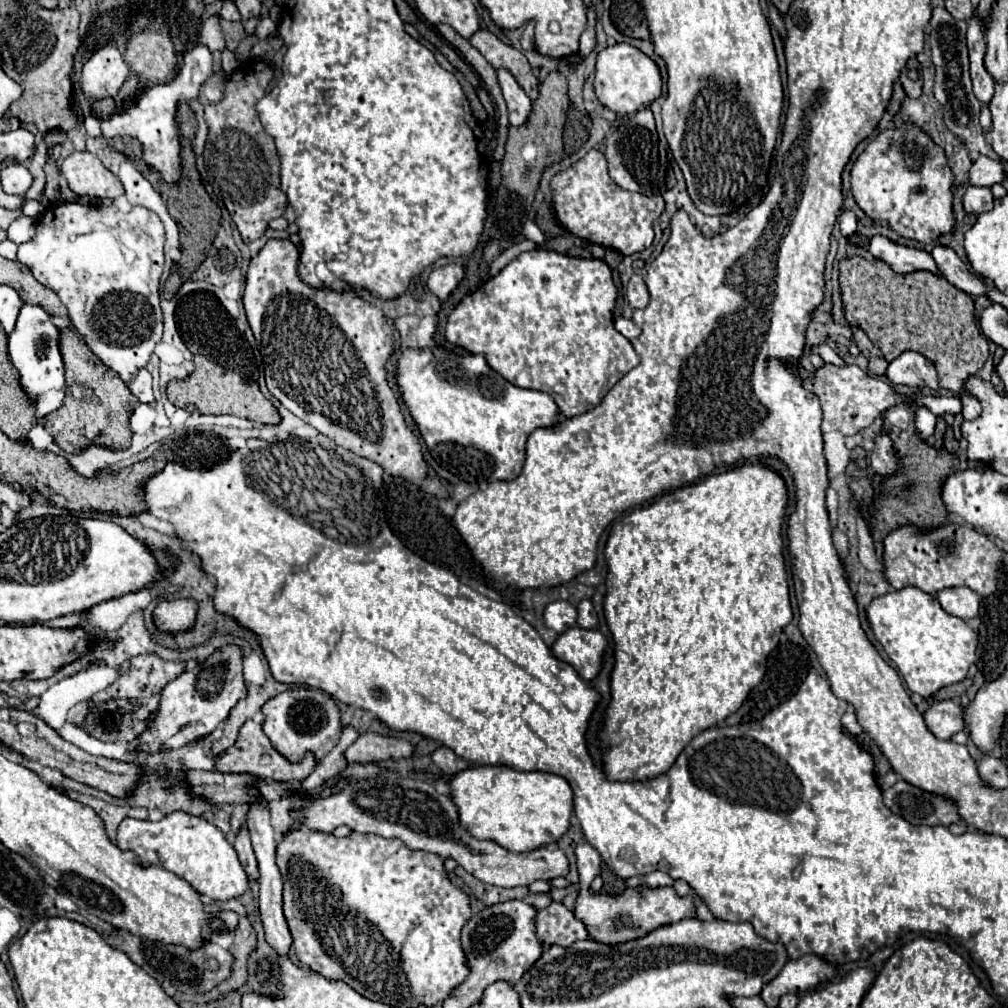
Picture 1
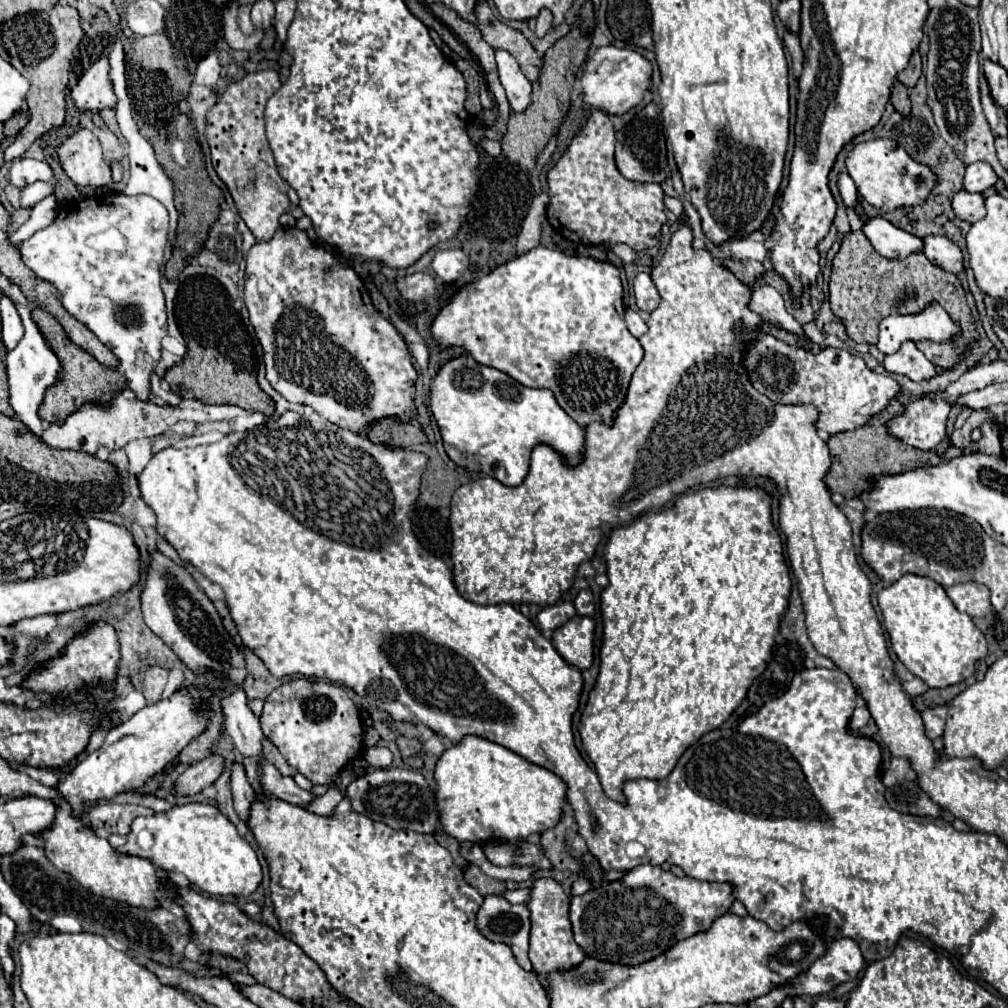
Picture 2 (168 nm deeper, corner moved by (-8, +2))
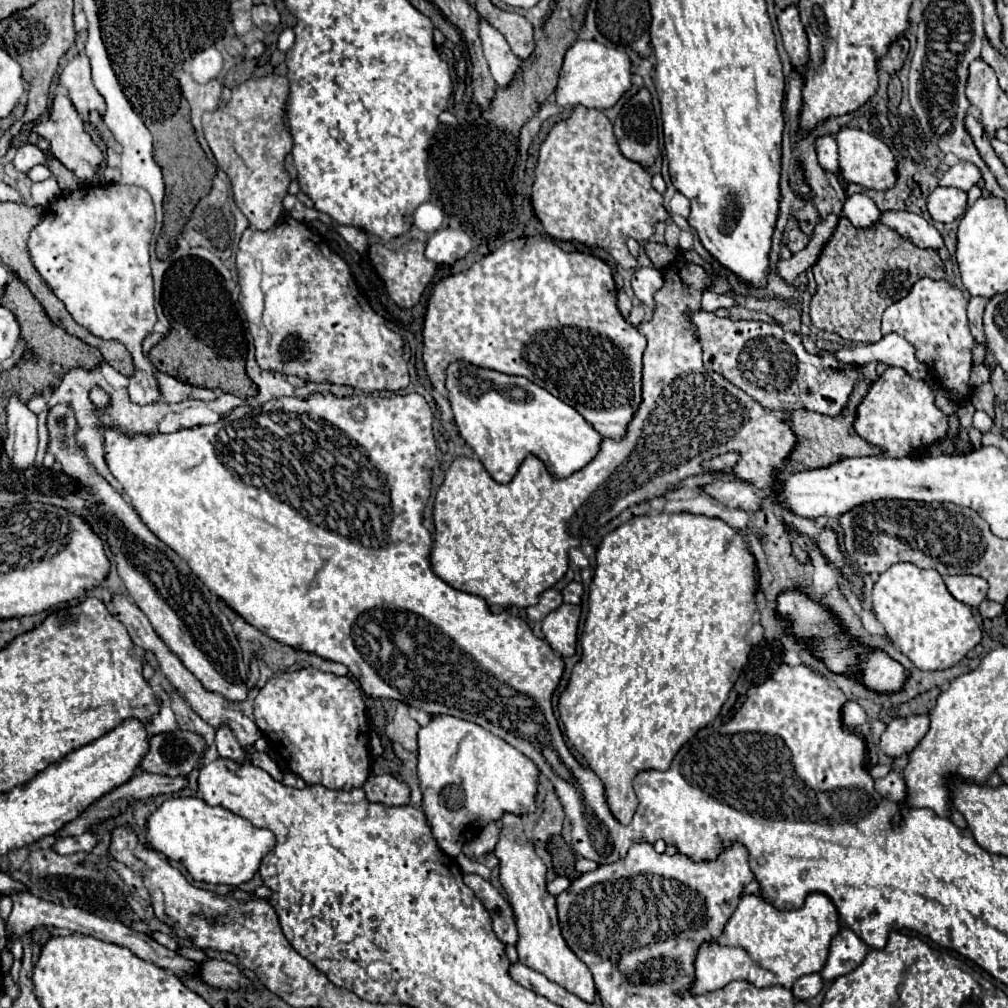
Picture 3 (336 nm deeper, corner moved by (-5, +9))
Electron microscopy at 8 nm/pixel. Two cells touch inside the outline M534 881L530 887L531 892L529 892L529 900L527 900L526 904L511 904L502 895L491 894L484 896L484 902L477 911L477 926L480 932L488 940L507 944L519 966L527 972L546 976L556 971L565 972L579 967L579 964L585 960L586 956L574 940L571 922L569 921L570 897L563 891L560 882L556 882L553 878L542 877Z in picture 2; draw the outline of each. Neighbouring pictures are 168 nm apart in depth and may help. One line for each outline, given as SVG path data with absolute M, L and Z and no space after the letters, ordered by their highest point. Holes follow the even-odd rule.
M542 877L534 881L526 902L531 922L528 956L534 973L546 976L556 971L565 972L579 967L586 956L574 940L569 921L570 897L563 891L560 882L553 878Z
M502 895L484 896L484 902L477 911L477 926L483 936L493 942L507 944L511 948L512 955L516 958L519 966L527 972L534 972L529 961L529 939L530 939L530 914L526 904L511 904Z

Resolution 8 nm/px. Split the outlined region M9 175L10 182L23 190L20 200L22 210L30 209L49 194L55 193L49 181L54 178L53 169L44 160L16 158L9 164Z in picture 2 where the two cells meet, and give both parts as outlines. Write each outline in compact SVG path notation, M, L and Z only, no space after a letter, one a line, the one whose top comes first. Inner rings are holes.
M19 157L9 164L10 182L17 188L38 181L49 181L54 178L53 169L44 162L35 158Z
M50 181L33 182L22 188L22 190L23 193L20 200L22 210L25 208L30 209L37 202L49 196L49 194L55 193L53 184Z

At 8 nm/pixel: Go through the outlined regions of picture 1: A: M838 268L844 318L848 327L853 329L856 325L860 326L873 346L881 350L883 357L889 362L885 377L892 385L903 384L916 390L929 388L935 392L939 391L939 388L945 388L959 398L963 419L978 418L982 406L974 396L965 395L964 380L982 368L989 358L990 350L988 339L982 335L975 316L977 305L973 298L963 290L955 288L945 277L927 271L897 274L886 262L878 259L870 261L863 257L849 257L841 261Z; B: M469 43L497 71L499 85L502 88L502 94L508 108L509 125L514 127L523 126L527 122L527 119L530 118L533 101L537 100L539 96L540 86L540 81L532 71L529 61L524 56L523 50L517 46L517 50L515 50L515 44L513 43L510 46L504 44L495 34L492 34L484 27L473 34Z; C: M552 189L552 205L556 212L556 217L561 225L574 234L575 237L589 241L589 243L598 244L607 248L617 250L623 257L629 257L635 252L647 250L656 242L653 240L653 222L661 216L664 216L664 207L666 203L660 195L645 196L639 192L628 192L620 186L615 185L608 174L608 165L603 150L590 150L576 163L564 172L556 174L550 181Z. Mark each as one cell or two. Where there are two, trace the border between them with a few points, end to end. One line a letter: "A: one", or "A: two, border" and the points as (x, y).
A: two, border (889, 363), (903, 351), (918, 351), (934, 364), (940, 387)
B: two, border (497, 71), (501, 68), (505, 69), (532, 101)
C: one

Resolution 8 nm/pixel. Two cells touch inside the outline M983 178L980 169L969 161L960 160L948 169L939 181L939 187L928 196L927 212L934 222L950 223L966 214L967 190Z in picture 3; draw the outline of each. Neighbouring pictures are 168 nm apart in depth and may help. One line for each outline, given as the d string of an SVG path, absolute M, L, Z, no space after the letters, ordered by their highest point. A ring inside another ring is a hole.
M960 160L959 163L957 162L956 165L948 169L944 177L941 177L939 186L967 191L977 185L976 183L982 178L983 175L976 165L969 163L969 161Z
M936 187L928 196L927 212L934 222L950 223L966 214L968 193L953 187Z

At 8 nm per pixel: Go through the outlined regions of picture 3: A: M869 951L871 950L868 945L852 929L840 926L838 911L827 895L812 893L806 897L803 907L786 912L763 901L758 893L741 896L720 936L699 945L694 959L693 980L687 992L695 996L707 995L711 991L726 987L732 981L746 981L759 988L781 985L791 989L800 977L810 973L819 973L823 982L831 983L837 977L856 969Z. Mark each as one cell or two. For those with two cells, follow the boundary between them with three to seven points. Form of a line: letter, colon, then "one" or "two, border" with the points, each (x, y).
A: two, border (841, 926), (829, 943), (826, 960), (819, 972)

